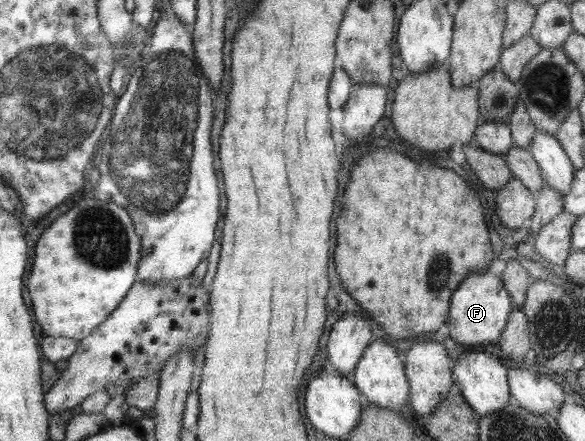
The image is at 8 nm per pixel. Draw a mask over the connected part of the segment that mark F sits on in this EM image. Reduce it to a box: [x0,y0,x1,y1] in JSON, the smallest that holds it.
[447,269,510,349]

